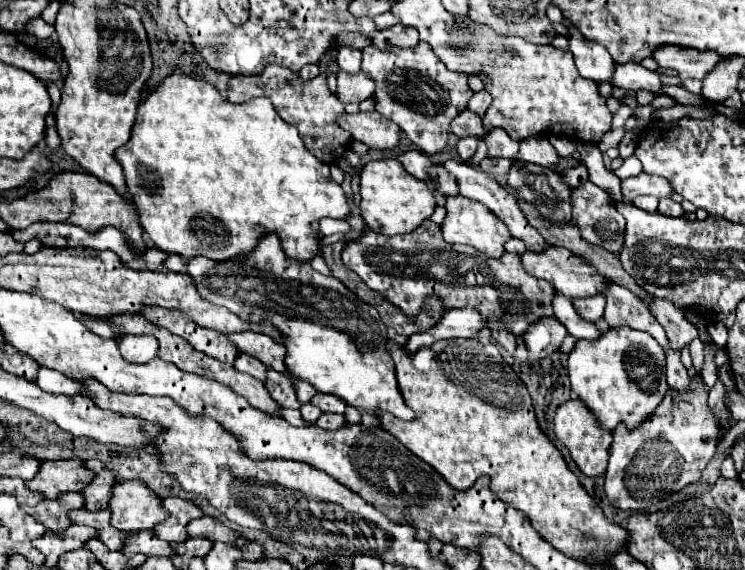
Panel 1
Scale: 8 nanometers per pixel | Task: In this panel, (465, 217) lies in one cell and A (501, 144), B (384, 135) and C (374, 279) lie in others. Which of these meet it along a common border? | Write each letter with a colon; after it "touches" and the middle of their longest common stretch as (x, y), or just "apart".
A: apart
B: apart
C: touches (468, 246)

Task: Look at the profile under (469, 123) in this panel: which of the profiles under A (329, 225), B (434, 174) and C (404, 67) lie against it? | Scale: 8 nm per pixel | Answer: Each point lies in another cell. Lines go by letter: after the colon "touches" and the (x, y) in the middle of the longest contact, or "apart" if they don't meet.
A: apart
B: apart
C: touches (452, 120)

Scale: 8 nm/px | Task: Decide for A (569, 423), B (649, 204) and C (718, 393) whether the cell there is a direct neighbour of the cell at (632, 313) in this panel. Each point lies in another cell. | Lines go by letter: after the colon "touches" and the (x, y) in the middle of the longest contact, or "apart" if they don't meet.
A: apart
B: apart
C: apart

